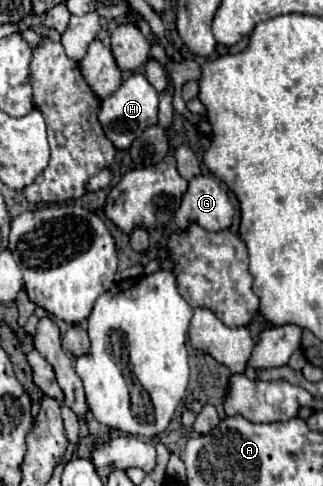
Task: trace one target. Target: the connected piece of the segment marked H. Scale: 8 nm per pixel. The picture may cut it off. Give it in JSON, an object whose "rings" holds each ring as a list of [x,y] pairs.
{"rings":[[[131,74],[119,90],[115,90],[111,96],[103,98],[101,110],[99,110],[99,124],[105,132],[105,136],[113,142],[115,148],[129,148],[131,142],[141,136],[141,132],[153,124],[157,124],[157,104],[159,94],[157,90],[147,82],[143,74]]]}

